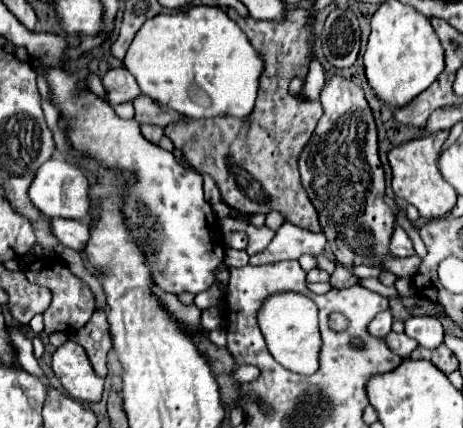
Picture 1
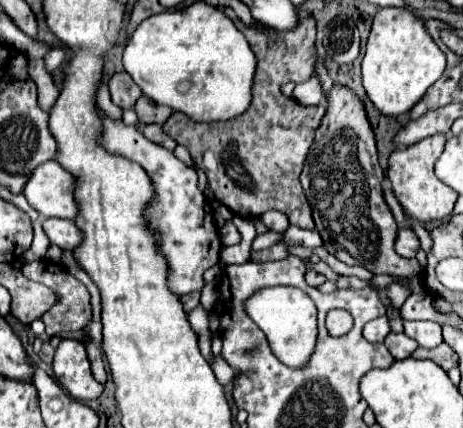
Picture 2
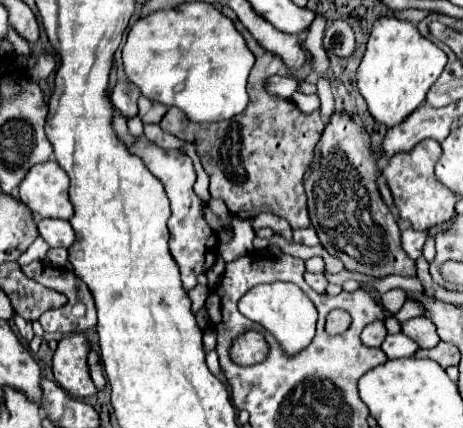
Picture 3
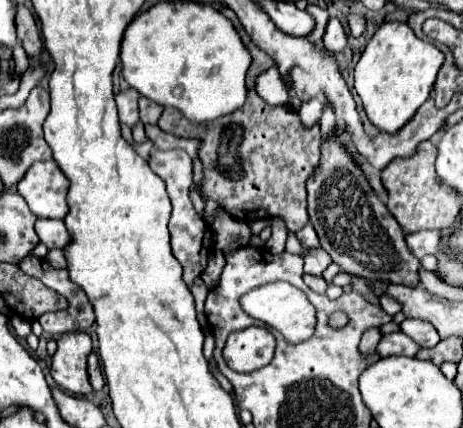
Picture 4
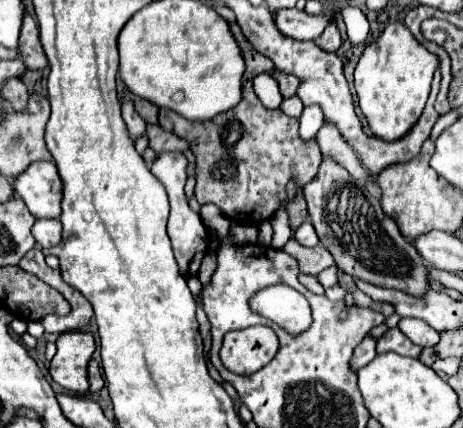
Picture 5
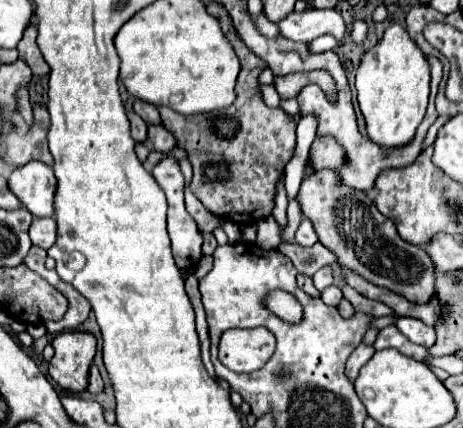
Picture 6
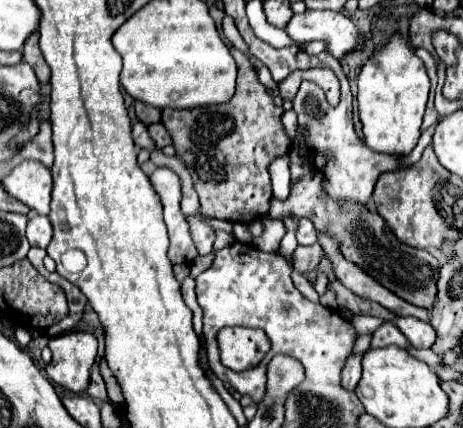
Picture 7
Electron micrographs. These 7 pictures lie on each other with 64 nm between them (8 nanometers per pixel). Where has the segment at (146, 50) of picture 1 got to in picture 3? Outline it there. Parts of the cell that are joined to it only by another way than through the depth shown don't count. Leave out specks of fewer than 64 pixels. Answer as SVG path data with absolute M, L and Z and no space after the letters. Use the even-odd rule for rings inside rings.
M206 2L158 10L136 20L122 48L124 72L154 102L180 108L192 122L220 122L240 114L248 104L246 80L254 64L232 20Z

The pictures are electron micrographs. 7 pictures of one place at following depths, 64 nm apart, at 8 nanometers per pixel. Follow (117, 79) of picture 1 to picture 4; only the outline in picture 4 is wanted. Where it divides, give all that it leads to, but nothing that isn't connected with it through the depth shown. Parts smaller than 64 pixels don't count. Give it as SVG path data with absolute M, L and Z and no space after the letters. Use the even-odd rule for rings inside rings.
M128 88L120 94L116 94L116 104L118 104L118 114L120 114L120 122L126 124L128 128L134 128L140 118L138 118L138 94Z

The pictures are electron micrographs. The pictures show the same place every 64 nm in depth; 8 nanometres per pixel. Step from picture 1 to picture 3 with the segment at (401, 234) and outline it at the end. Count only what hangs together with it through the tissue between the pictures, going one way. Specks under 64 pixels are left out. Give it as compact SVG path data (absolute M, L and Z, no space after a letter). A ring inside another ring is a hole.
M412 228L404 230L402 232L402 248L404 248L404 252L410 258L414 258L414 260L420 258L422 256L422 248L424 248L428 236L430 236L428 230L426 232L418 232L418 230L412 230Z

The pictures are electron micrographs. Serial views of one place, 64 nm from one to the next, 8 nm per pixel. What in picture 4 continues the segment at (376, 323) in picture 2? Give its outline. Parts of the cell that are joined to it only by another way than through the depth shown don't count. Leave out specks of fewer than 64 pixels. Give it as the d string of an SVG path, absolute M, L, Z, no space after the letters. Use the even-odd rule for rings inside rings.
M378 328L366 330L364 336L362 336L362 342L360 342L360 352L362 352L364 356L372 356L372 354L376 352L376 344L378 344L378 342L380 342L380 332L378 332Z

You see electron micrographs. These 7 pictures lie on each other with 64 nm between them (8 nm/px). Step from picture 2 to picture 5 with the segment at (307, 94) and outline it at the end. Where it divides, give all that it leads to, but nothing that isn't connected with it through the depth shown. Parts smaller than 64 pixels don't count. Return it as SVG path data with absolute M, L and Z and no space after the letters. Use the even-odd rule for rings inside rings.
M316 106L304 108L304 112L300 116L300 130L298 130L300 138L302 140L312 140L322 124L324 124L324 116L322 116L320 108L316 108Z

